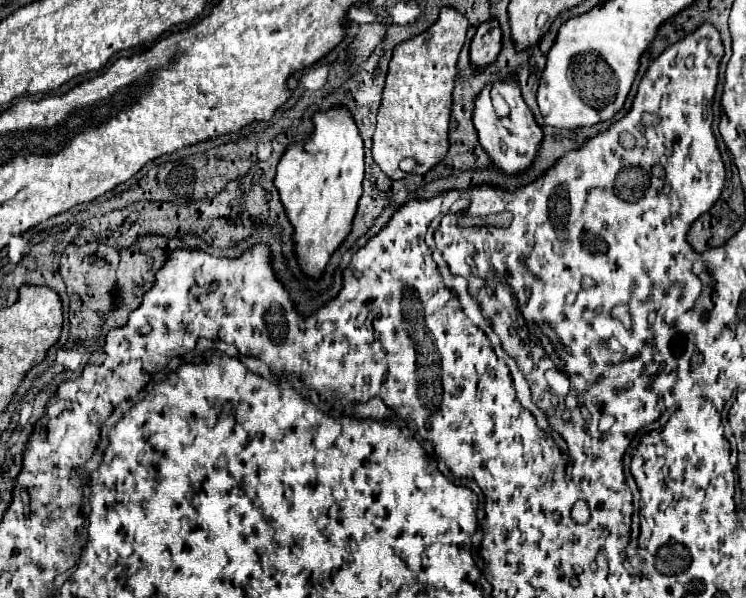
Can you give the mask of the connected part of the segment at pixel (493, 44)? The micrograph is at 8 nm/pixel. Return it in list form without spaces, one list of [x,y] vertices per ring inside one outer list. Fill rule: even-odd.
[[[492,17],[476,29],[476,35],[472,39],[470,61],[474,69],[482,69],[490,65],[500,53],[500,47],[502,47],[502,31],[500,31],[498,19]]]

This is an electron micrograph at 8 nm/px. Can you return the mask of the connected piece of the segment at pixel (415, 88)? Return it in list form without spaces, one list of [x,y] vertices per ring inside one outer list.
[[[442,7],[430,29],[394,47],[382,91],[382,105],[378,109],[378,125],[372,137],[374,161],[388,177],[400,179],[398,163],[404,157],[416,159],[414,173],[426,173],[446,155],[456,61],[464,45],[466,29],[468,21],[460,11]]]

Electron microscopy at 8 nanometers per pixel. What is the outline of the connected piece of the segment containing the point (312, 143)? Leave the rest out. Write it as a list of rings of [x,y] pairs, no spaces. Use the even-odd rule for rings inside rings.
[[[342,105],[314,113],[312,123],[314,131],[310,137],[292,143],[282,155],[274,185],[278,187],[280,201],[294,225],[296,255],[302,269],[312,277],[320,277],[330,253],[350,233],[350,223],[362,195],[364,145],[358,125],[354,125],[354,117],[350,117]]]

